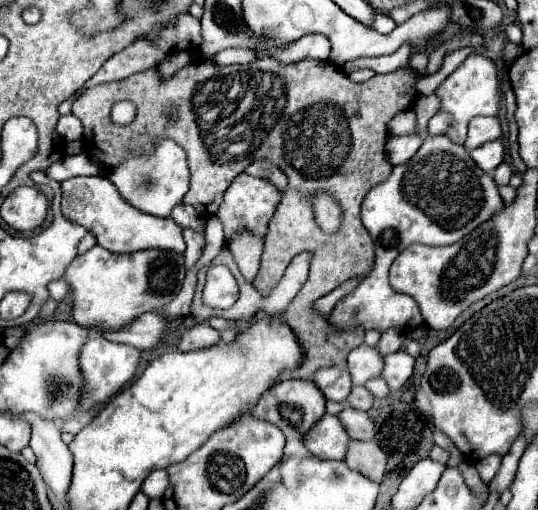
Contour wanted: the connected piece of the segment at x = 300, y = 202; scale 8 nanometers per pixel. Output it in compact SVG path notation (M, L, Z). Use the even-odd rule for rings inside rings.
M270 57L246 65L218 67L201 61L186 67L202 67L202 71L190 71L190 75L178 75L177 71L172 79L164 80L157 69L152 69L118 83L86 89L72 105L72 113L84 123L84 153L106 167L116 167L132 153L148 151L148 143L156 137L174 139L186 149L192 171L192 183L184 195L184 203L192 205L202 217L212 217L218 211L232 179L254 159L270 159L282 167L290 181L270 219L262 261L252 285L266 297L284 275L292 257L300 251L312 251L308 283L282 315L304 347L304 361L298 371L282 379L306 379L322 367L342 365L348 353L364 343L366 329L338 329L328 323L328 317L314 311L314 303L346 279L368 273L374 263L374 243L360 223L360 203L394 169L384 153L388 121L414 103L418 97L414 87L416 77L423 74L407 65L391 73L375 74L363 83L354 83L332 63L316 65L315 59L304 59L284 65ZM122 100L132 101L138 109L136 119L126 127L118 127L110 119L112 105ZM288 121L290 151L286 149ZM316 191L334 195L342 209L344 225L336 233L324 233L314 219L310 195ZM304 313L306 319L300 319Z

